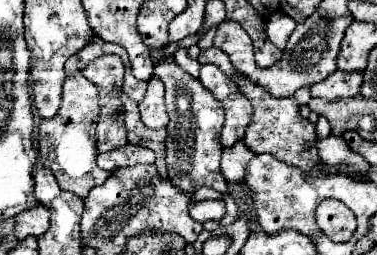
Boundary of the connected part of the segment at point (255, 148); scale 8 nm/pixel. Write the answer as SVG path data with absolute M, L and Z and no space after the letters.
M214 46L208 48L208 50L202 50L198 57L198 60L202 64L216 64L220 70L224 70L228 76L236 78L236 84L240 88L240 92L252 102L254 106L254 116L252 116L252 122L246 130L246 136L244 136L244 144L254 152L254 154L272 154L274 158L290 164L290 166L296 166L300 168L302 174L306 176L314 176L314 172L318 174L344 174L344 176L352 176L356 178L356 172L352 172L348 166L326 166L318 152L308 152L312 148L316 148L316 130L314 130L314 124L310 120L304 120L300 116L300 106L296 102L296 98L278 98L278 96L272 96L268 90L264 90L262 86L254 84L252 80L240 76L234 66L230 64L230 58L222 52L222 50L216 50Z

